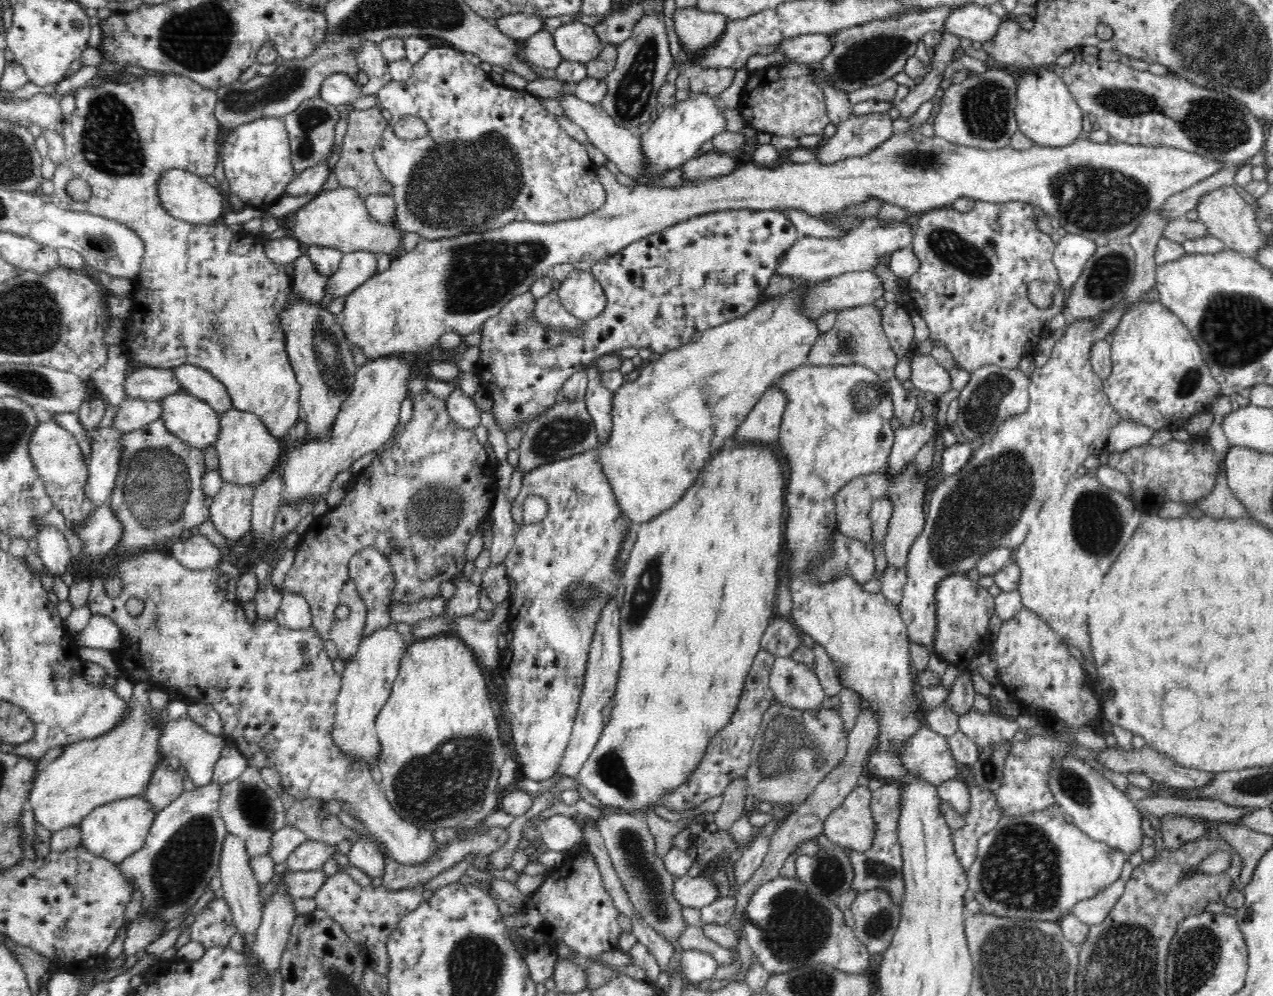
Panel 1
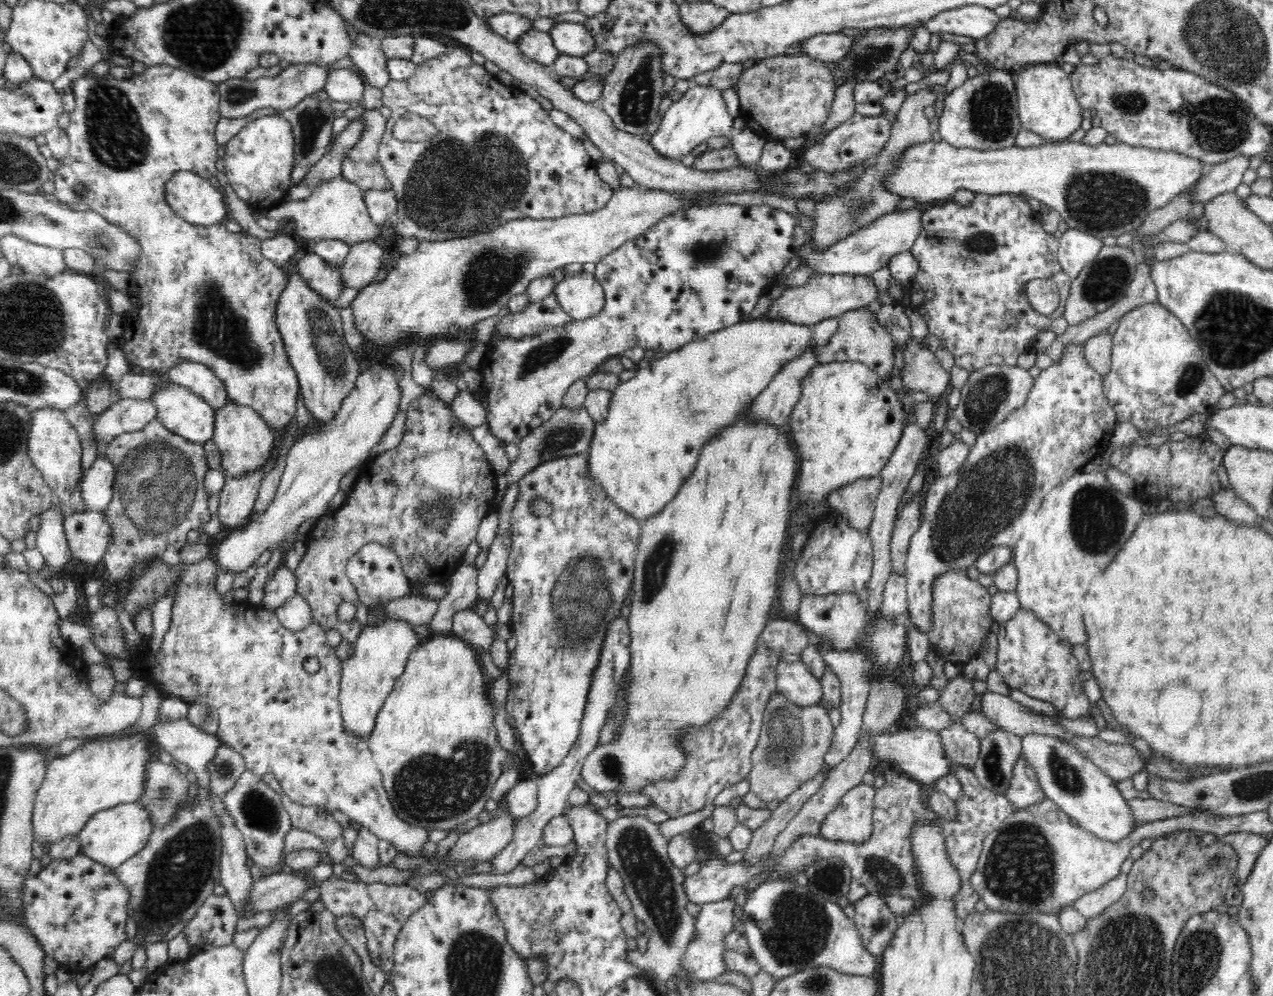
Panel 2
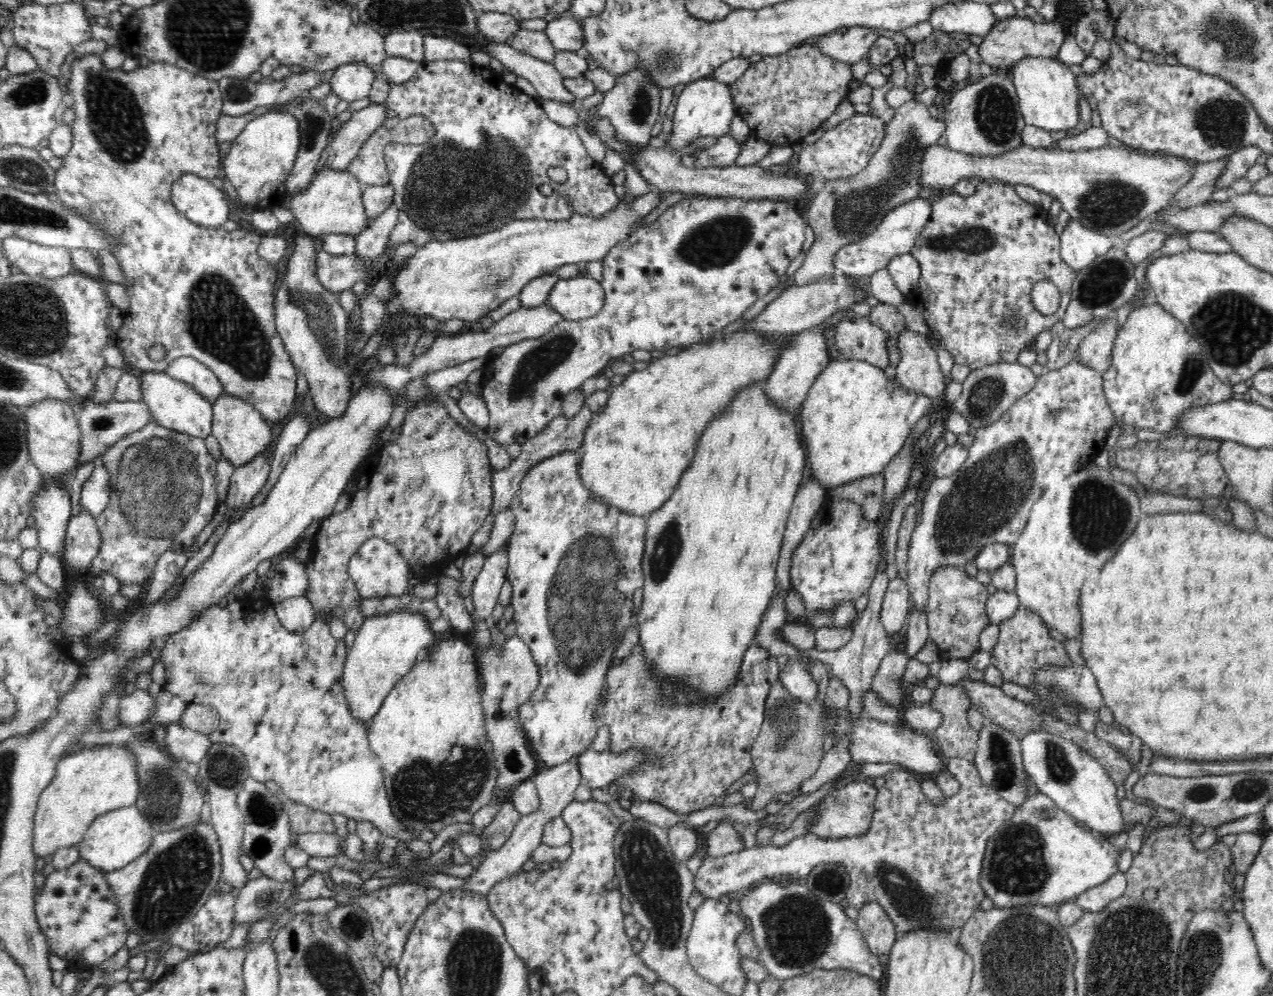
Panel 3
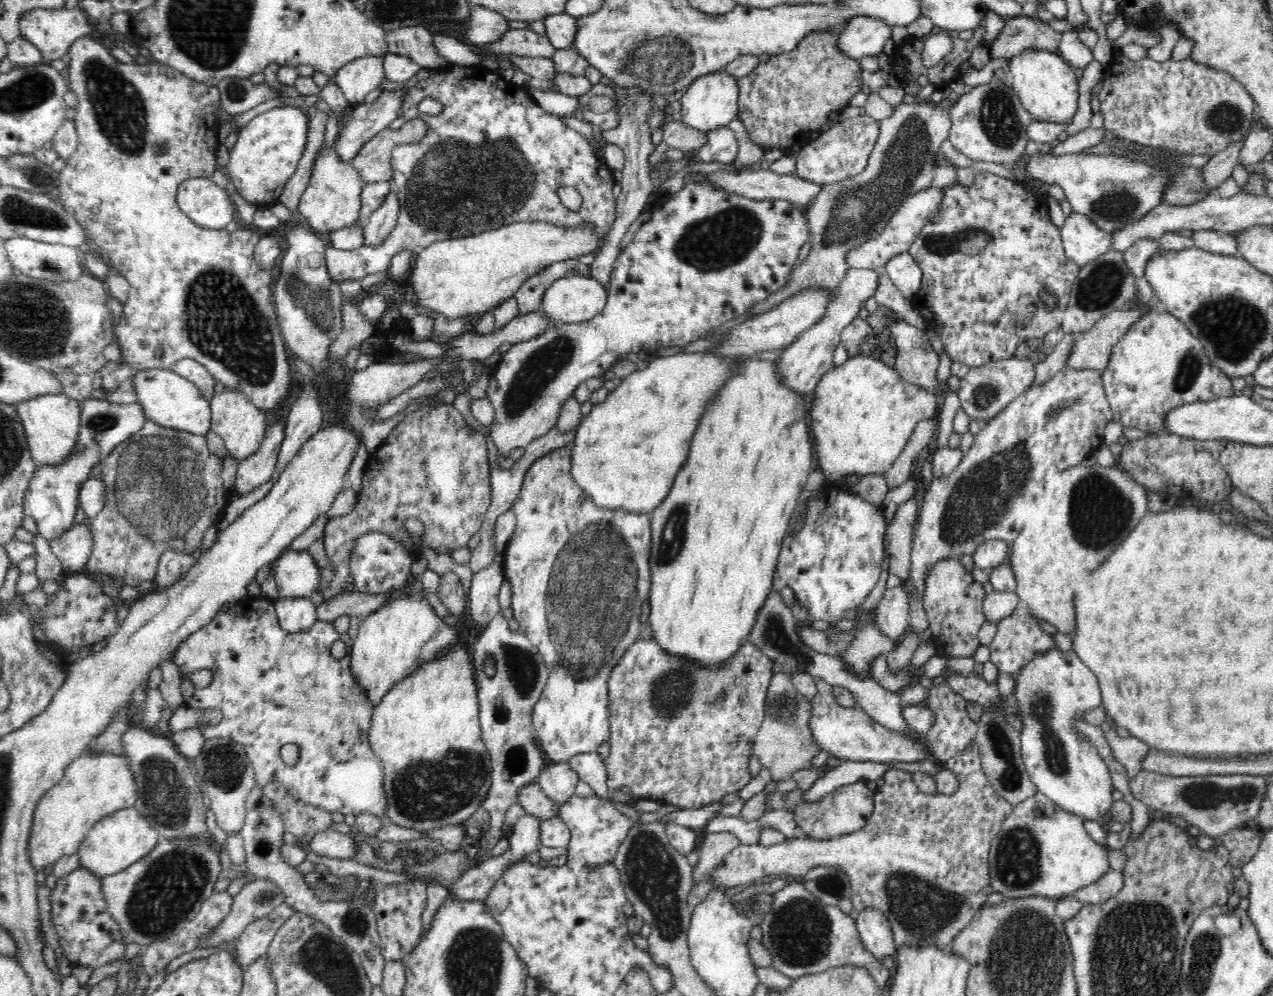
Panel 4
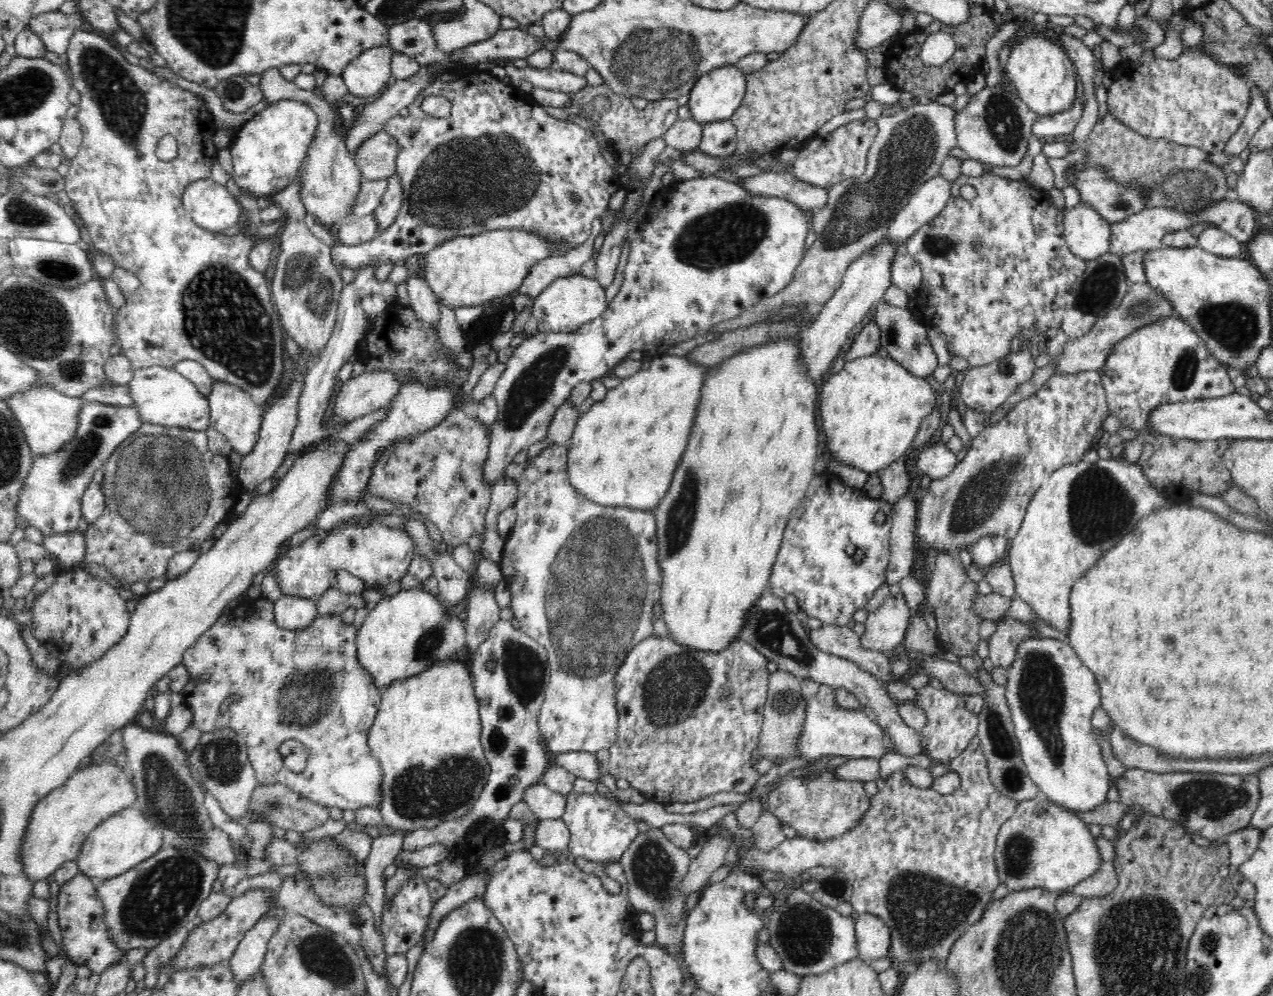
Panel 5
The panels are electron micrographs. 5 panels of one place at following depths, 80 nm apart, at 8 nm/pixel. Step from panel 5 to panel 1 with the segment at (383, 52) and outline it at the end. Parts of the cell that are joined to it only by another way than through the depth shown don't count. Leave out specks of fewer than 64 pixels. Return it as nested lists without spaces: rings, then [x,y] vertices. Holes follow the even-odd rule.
[[[346,73],[327,76],[320,84],[318,97],[334,107],[357,102],[363,94],[362,86]]]

